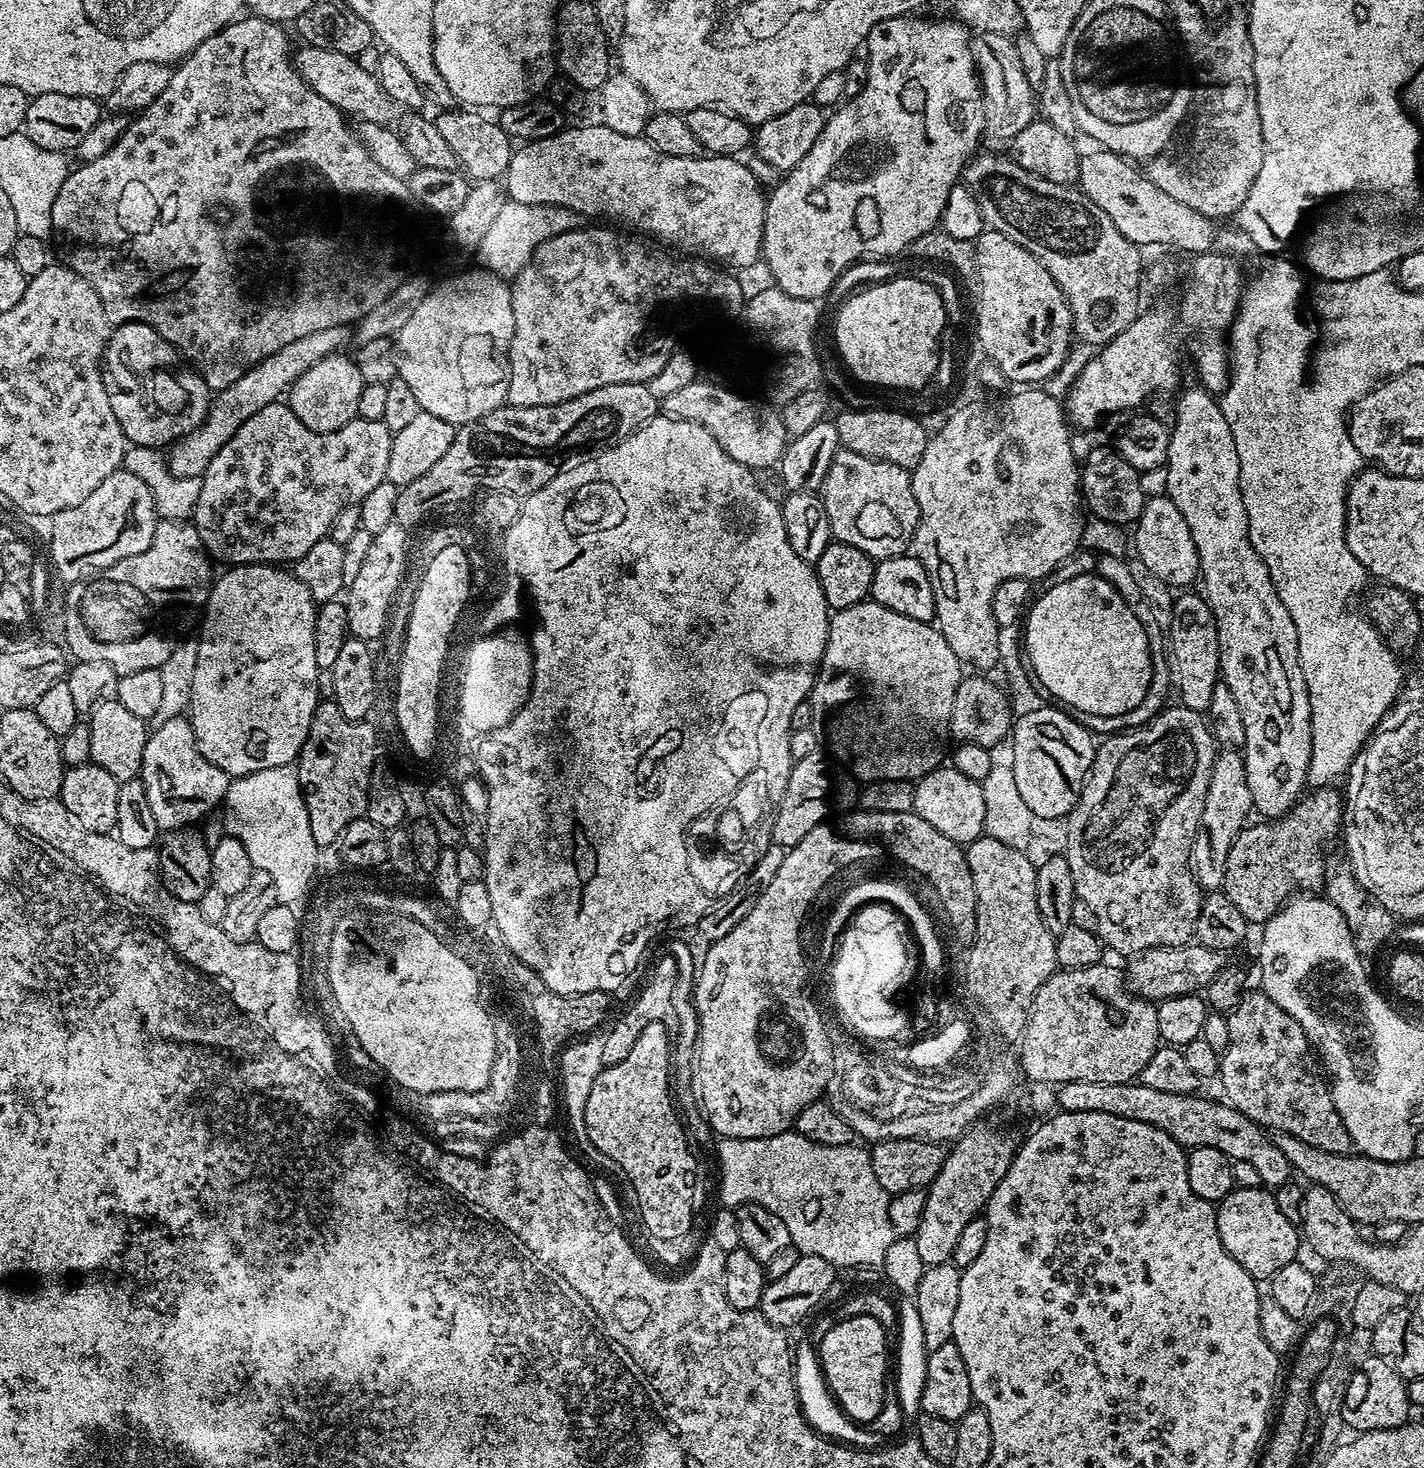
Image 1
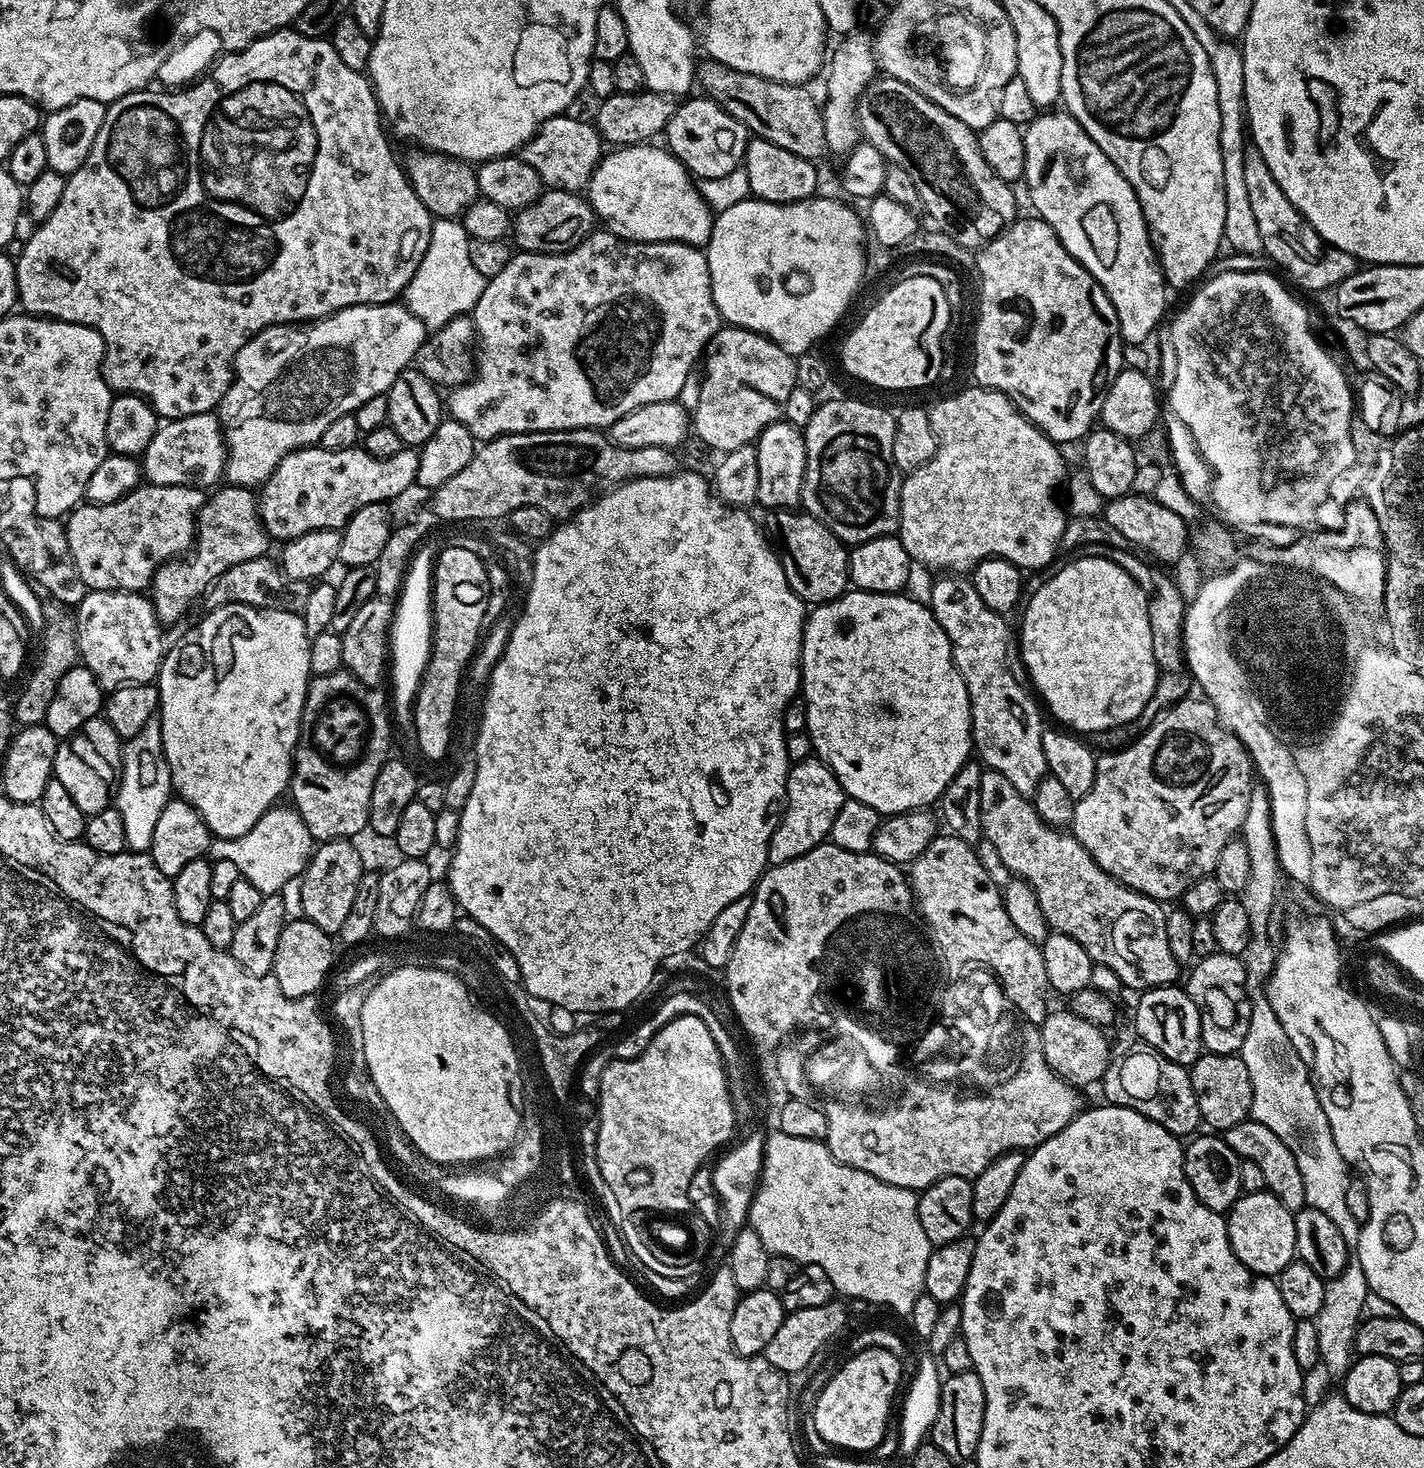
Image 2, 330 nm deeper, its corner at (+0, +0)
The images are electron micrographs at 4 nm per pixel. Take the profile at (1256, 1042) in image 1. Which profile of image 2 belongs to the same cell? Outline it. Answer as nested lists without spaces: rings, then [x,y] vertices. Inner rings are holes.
[[[985,770],[982,774],[980,821],[983,839],[992,843],[994,850],[998,850],[1009,873],[1025,880],[1034,890],[1049,929],[1070,934],[1070,938],[1074,938],[1074,942],[1080,943],[1086,954],[1090,954],[1093,965],[1101,964],[1114,970],[1125,989],[1166,988],[1179,981],[1176,979],[1180,976],[1182,964],[1174,958],[1174,954],[1170,954],[1170,941],[1166,938],[1168,912],[1165,905],[1161,901],[1151,900],[1149,896],[1143,896],[1133,888],[1127,888],[1106,874],[1071,831],[1052,828],[1037,814],[1035,803],[1029,797],[1018,794],[1018,790],[1014,790],[1014,786],[1010,786],[1002,774],[991,770]]]

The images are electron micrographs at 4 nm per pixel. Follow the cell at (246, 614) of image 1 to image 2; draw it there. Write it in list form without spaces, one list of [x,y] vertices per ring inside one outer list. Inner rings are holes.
[[[227,604],[207,614],[165,651],[158,677],[158,719],[173,793],[198,810],[213,837],[221,836],[221,841],[227,842],[246,834],[289,787],[308,682],[313,675],[310,637],[299,612]]]

